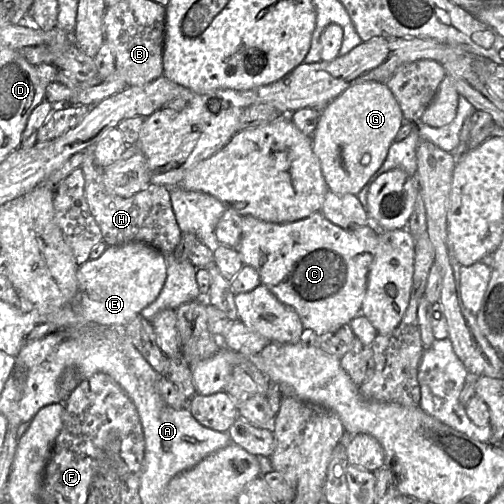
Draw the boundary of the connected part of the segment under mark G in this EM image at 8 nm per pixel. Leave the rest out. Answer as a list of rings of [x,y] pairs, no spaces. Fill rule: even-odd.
[[[367,81],[352,85],[329,102],[312,135],[312,149],[329,190],[358,195],[385,161],[403,123],[400,107],[384,83]]]

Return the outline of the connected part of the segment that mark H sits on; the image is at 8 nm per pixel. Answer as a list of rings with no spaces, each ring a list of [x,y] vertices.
[[[89,146],[82,151],[84,159],[80,169],[84,175],[85,199],[100,227],[102,241],[107,246],[143,242],[164,255],[172,253],[181,239],[181,230],[171,205],[170,188],[150,183],[145,189],[129,198],[114,195],[108,192],[104,185],[104,168],[98,164],[94,150],[95,146]]]

